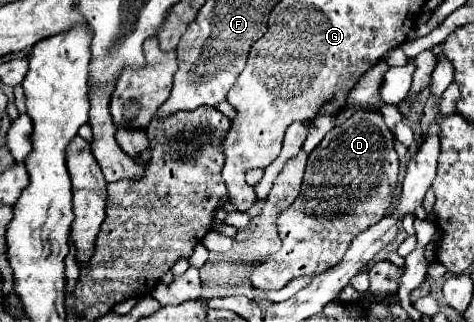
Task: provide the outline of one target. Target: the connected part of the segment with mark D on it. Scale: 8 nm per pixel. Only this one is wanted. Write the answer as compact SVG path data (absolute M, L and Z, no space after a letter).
M357 110L351 118L347 118L347 122L327 132L319 146L309 154L299 198L287 210L283 210L277 220L277 230L283 240L283 246L275 254L251 264L251 284L263 290L277 290L297 276L325 272L327 268L339 264L351 240L375 222L379 222L389 212L393 202L393 190L397 186L397 174L399 156L393 148L393 134L385 126L381 112Z

